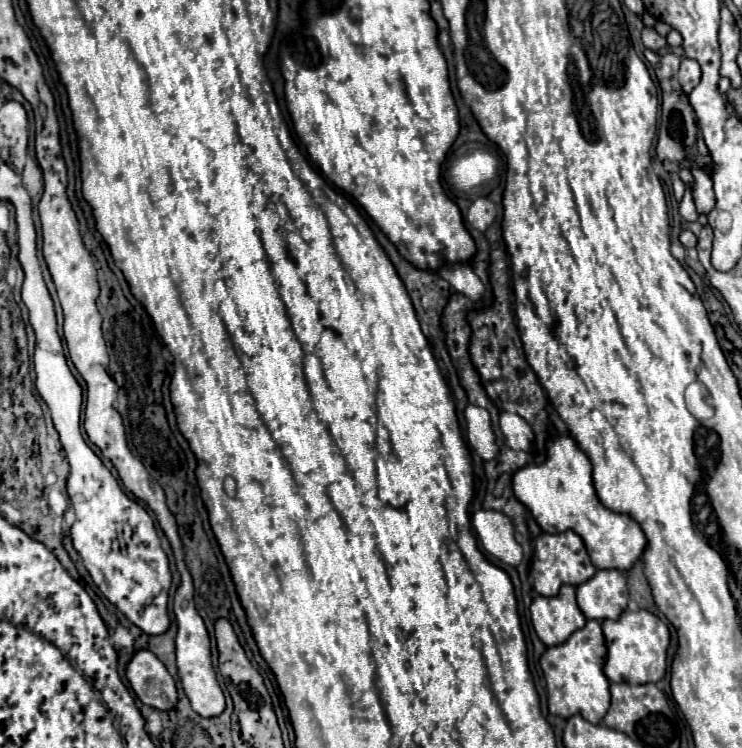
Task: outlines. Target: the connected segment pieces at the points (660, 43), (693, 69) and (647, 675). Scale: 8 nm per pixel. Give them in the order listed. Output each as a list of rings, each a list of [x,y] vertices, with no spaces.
[[[644,27],[641,32],[641,39],[647,49],[655,50],[655,52],[667,46],[667,42],[657,34],[654,28]]]
[[[683,58],[681,68],[679,68],[679,82],[681,82],[683,92],[689,94],[699,84],[699,78],[701,78],[699,64],[695,60],[691,60],[691,58]]]
[[[625,610],[619,620],[605,620],[601,624],[607,640],[605,674],[611,682],[649,684],[649,682],[659,682],[665,676],[671,632],[667,624],[663,624],[655,614],[647,610],[637,610],[637,612]]]

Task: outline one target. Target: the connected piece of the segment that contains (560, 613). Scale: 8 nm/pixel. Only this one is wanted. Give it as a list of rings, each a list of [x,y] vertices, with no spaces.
[[[565,584],[557,596],[553,598],[545,598],[545,596],[537,596],[531,604],[531,622],[535,626],[535,632],[537,636],[543,640],[545,646],[559,646],[563,644],[575,630],[583,628],[585,626],[585,616],[583,612],[577,608],[577,602],[575,602],[575,586],[569,586]]]

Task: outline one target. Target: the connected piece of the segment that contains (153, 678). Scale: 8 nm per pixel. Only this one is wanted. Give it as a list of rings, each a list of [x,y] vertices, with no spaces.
[[[135,650],[125,676],[143,704],[157,710],[171,710],[177,704],[175,682],[151,650]]]

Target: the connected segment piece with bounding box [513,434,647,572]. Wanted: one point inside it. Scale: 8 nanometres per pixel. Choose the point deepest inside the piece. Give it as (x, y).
(560, 494)

